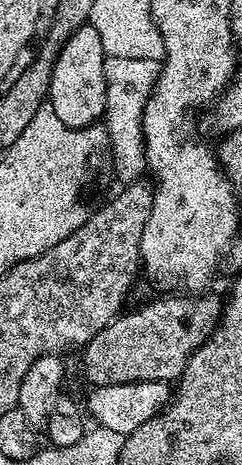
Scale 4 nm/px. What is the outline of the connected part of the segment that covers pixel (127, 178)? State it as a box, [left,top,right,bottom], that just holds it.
[103,56,161,185]

